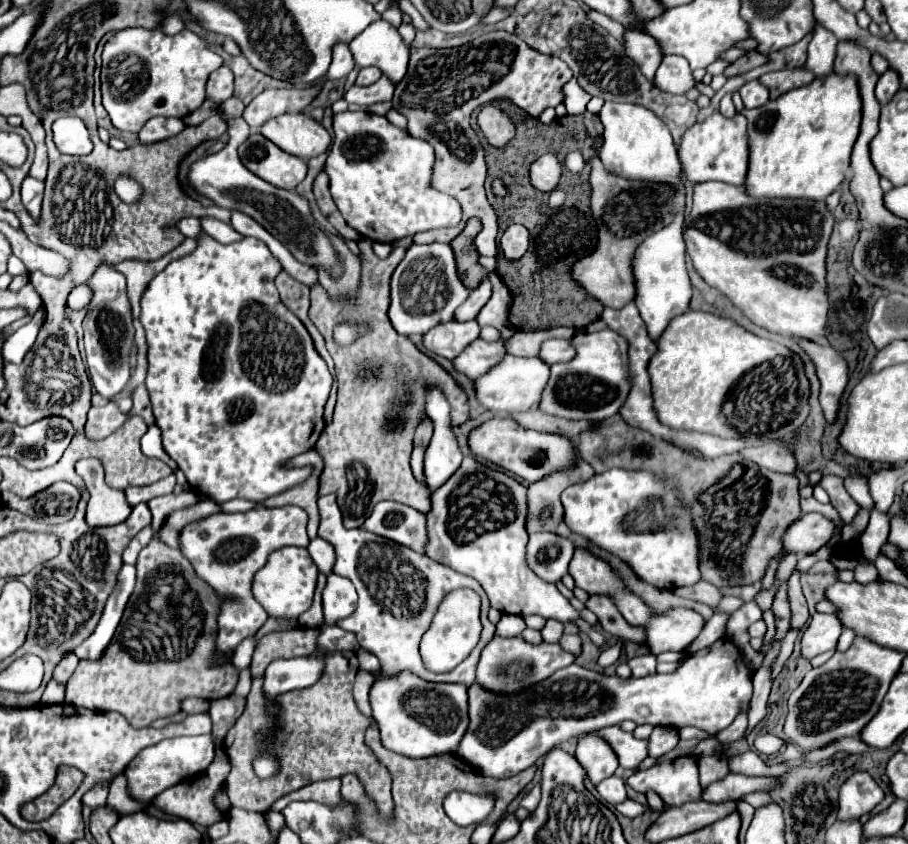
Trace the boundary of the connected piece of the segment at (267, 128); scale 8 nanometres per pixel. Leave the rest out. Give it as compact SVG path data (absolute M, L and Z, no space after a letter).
M282 114L268 120L260 132L284 152L302 160L320 156L330 146L330 134L320 122L306 114Z

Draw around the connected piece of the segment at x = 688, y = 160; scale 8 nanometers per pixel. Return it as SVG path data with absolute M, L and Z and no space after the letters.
M720 112L708 116L704 122L690 126L678 146L678 156L684 174L690 182L718 180L734 186L742 186L748 170L748 146L746 146L746 118L736 114L734 118L724 118Z

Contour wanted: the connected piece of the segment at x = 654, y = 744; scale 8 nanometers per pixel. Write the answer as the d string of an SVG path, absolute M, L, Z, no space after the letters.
M654 728L654 732L650 734L648 742L650 742L650 756L664 756L666 752L670 752L676 744L678 744L678 732L674 728Z

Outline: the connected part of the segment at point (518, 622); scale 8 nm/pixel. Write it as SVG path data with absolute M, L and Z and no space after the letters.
M502 614L502 620L496 624L496 636L514 638L514 636L520 636L524 632L524 628L526 628L526 624L524 624L522 616Z

